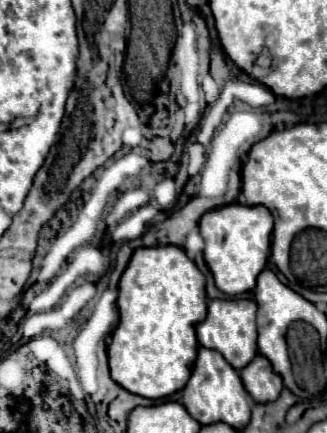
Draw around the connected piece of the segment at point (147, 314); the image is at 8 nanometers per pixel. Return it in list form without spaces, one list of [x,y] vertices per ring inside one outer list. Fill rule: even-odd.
[[[175,245],[137,249],[119,281],[119,327],[109,353],[111,377],[129,393],[163,399],[181,391],[197,357],[195,327],[207,315],[205,277]]]

